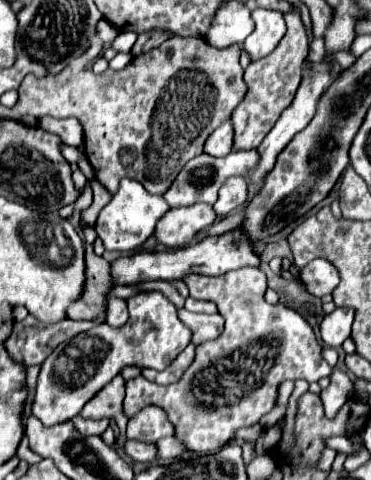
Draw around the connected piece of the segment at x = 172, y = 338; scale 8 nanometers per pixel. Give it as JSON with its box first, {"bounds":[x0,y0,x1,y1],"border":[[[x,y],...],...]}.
{"bounds":[32,291,192,427],"border":[[[142,291],[132,295],[126,303],[130,311],[126,325],[112,329],[104,323],[92,327],[90,331],[78,333],[72,339],[60,343],[40,365],[32,415],[38,417],[42,425],[52,427],[76,417],[80,409],[126,365],[164,371],[190,343],[192,333],[180,325],[176,307],[160,291]]]}

